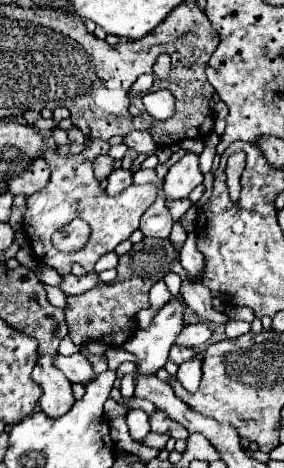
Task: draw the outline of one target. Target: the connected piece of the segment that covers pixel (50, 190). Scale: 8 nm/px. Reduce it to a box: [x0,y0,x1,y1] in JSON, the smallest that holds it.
[23,147,157,275]

